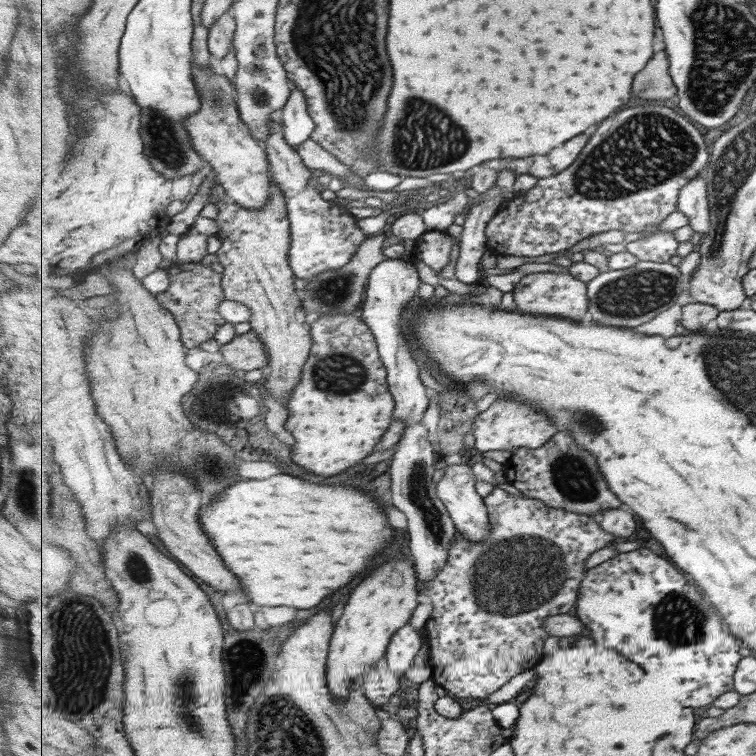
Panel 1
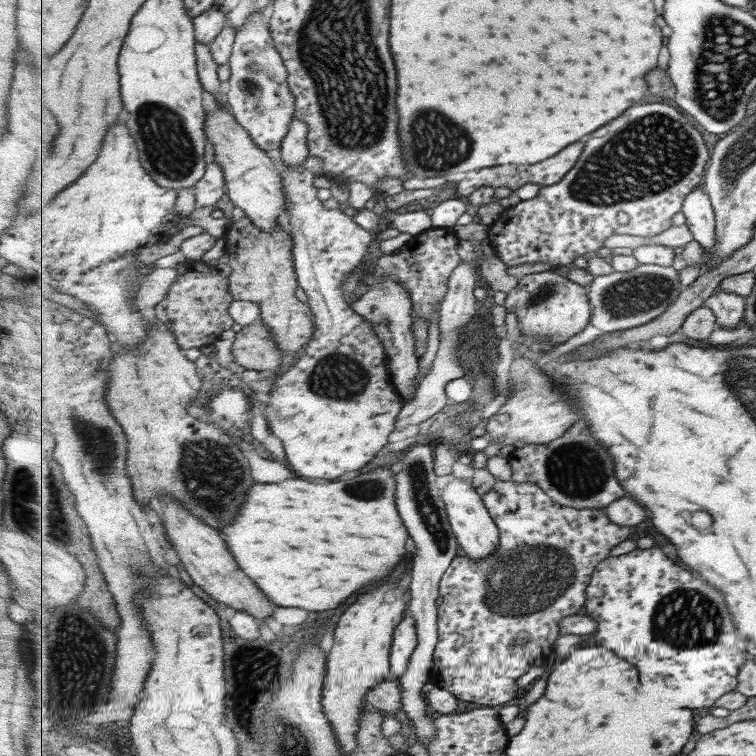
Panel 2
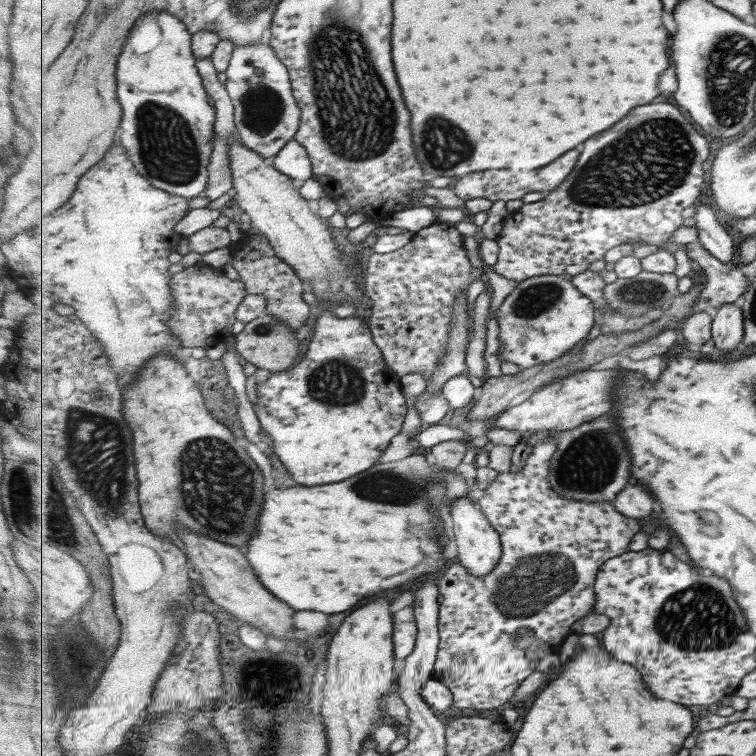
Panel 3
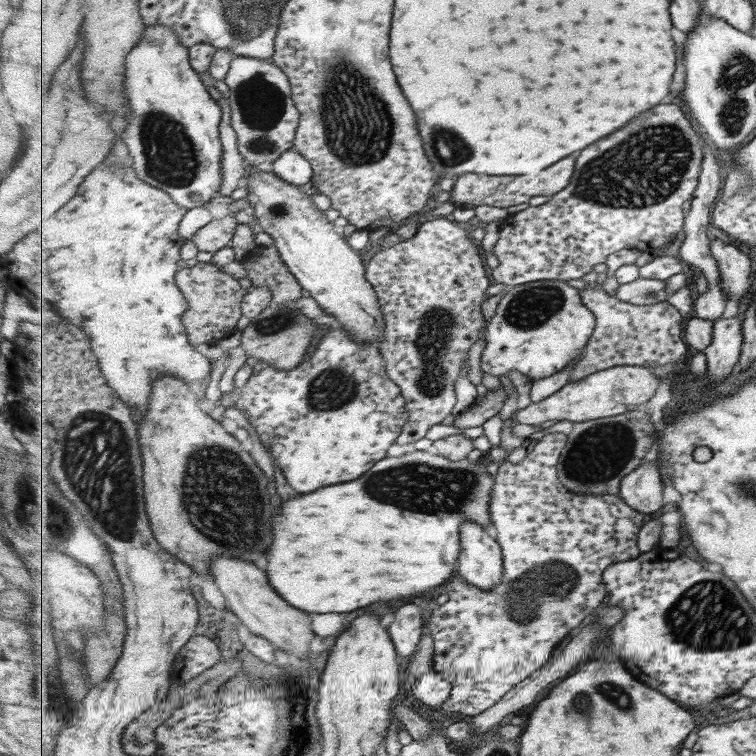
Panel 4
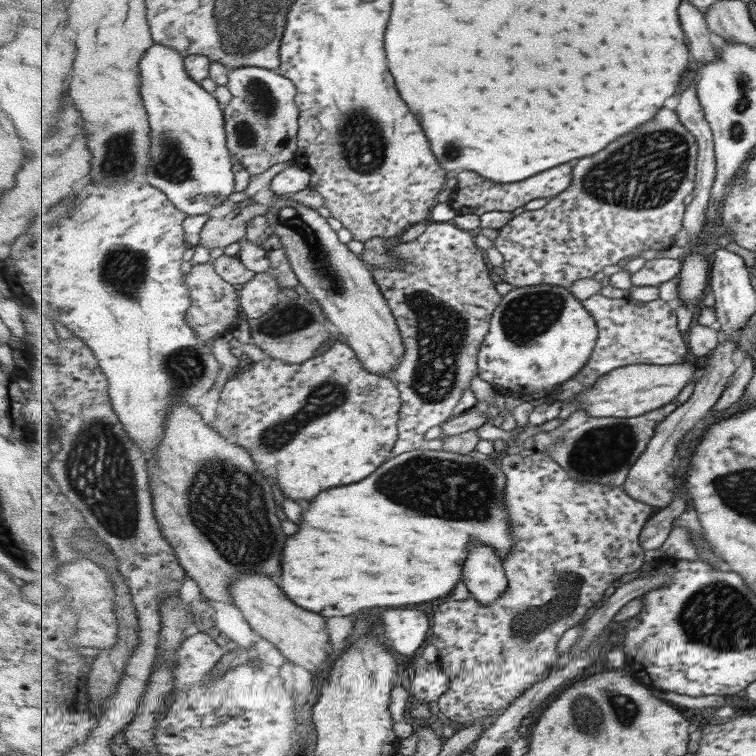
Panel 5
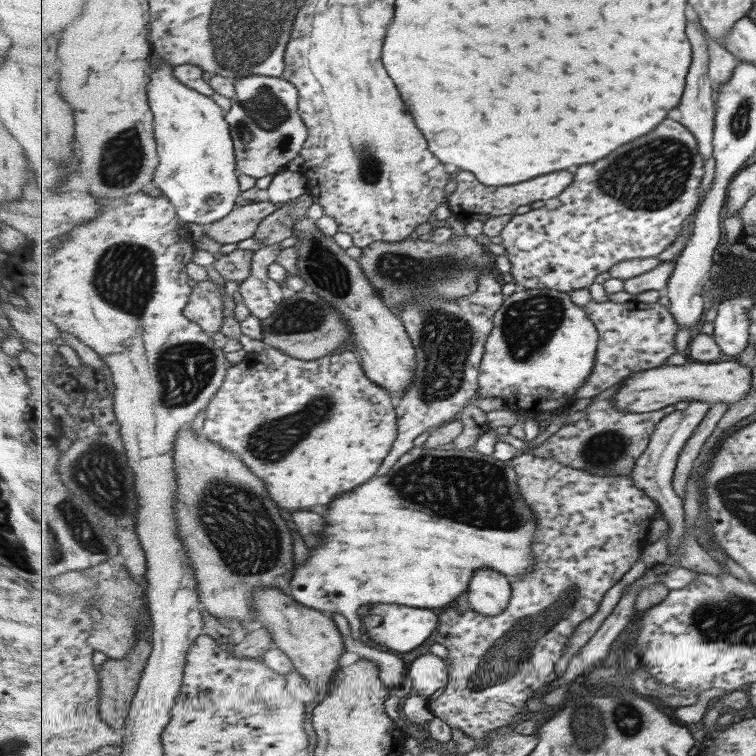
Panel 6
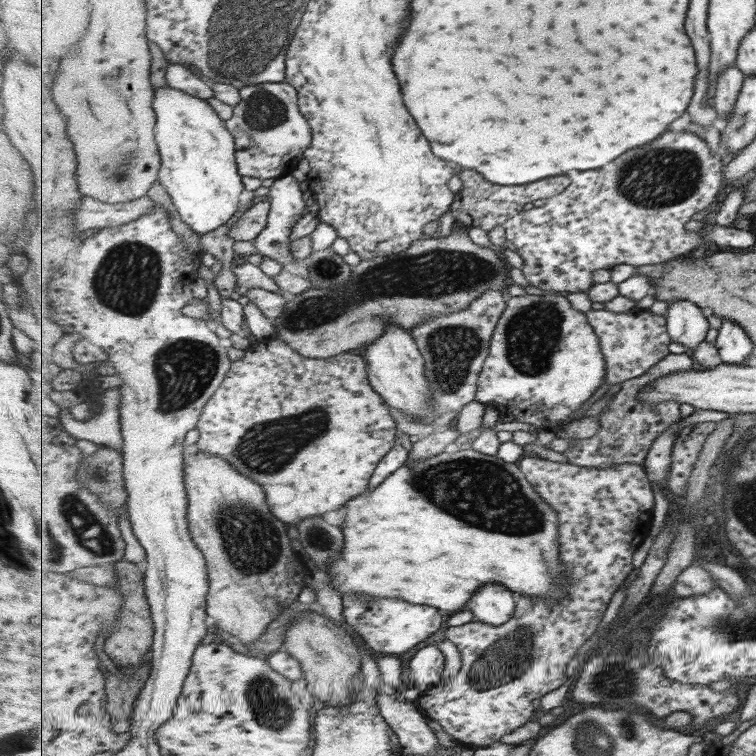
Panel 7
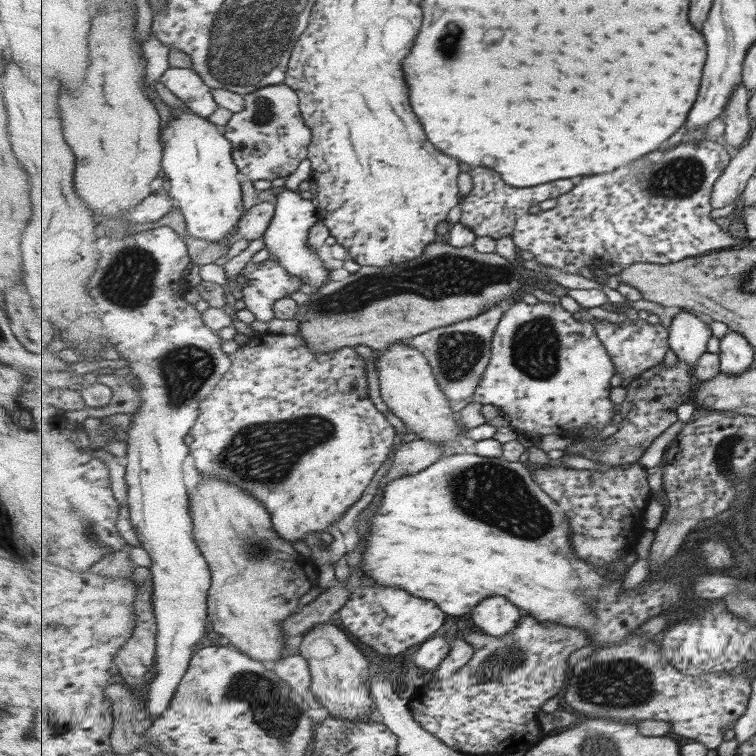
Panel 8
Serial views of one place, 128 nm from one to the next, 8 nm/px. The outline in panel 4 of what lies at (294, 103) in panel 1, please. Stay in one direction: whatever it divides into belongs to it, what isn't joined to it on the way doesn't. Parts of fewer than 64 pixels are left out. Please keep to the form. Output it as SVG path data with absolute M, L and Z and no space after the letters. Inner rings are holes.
M295 148L283 153L273 163L273 172L277 173L279 178L300 188L304 184L312 182L314 178L312 162L304 154L301 154L301 151Z

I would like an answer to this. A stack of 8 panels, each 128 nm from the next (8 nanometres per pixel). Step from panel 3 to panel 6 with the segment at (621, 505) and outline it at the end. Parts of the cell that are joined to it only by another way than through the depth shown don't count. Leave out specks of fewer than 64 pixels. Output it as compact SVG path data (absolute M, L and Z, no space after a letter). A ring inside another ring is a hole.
M693 401L686 409L675 411L663 418L651 435L650 445L646 448L646 452L636 461L631 475L642 491L647 496L654 498L654 501L659 504L660 515L670 524L669 549L680 554L680 565L697 573L719 576L727 572L725 566L719 560L715 560L713 554L708 554L703 548L703 544L699 544L697 538L690 538L688 535L684 497L674 489L674 474L682 450L693 433L699 428L700 422L707 416L711 407L710 402Z

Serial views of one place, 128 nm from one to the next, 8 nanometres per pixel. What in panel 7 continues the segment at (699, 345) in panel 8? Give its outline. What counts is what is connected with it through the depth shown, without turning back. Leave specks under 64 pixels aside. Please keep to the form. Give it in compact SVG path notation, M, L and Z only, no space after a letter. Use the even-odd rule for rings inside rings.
M687 300L670 304L666 317L672 342L684 344L689 348L688 352L693 351L701 341L706 340L711 328L703 309Z

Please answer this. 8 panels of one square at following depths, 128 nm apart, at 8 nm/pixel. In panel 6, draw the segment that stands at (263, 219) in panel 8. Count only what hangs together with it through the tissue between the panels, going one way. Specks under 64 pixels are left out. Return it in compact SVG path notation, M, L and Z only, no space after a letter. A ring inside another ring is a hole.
M297 198L289 202L275 202L268 200L263 202L251 202L248 205L237 206L222 221L214 222L214 225L205 227L206 234L221 245L238 244L243 240L252 239L261 224L263 218L277 212L283 205L297 201Z

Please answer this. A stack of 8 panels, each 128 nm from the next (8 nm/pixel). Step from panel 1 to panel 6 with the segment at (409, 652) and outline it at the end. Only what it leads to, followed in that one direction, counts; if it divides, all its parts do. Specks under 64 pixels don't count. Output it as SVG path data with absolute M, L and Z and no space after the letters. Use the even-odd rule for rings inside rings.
M377 604L371 614L365 618L366 630L374 642L385 644L389 650L401 650L409 652L425 644L425 640L438 630L439 615L427 608L415 608L411 606L391 606L391 604Z

